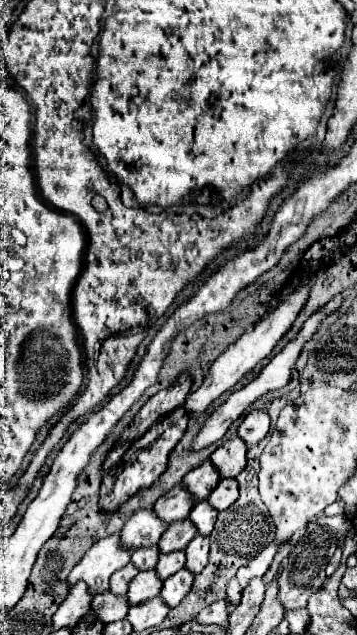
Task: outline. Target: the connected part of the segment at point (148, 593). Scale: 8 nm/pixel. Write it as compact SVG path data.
M140 571L132 583L130 583L130 589L126 593L128 597L128 605L140 605L148 599L154 599L160 595L160 589L162 589L162 581L158 579L156 571Z

